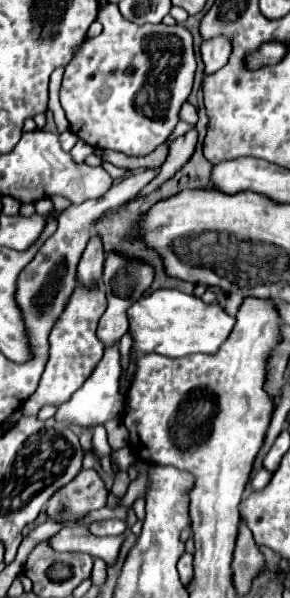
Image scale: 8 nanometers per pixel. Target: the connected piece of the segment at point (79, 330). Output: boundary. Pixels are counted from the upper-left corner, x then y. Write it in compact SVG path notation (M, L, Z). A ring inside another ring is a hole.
M81 286L75 288L65 312L53 326L53 332L49 336L49 344L51 344L49 362L39 380L39 388L23 404L23 416L37 416L37 412L47 404L61 406L91 376L91 372L95 370L95 366L101 360L103 350L105 350L101 340L97 340L97 334L95 334L97 322L99 322L101 314L105 312L105 304L107 304L107 300L105 300L103 290L95 290L95 288L89 290L89 288L81 288Z

